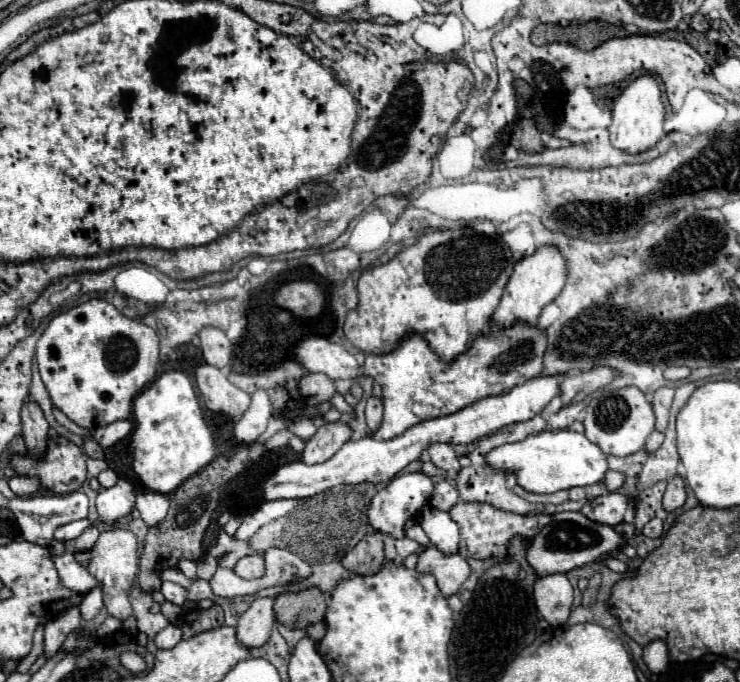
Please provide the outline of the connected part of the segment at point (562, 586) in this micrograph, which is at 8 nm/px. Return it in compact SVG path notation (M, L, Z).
M551 574L535 580L535 604L543 618L559 628L569 620L573 604L573 586L565 574Z

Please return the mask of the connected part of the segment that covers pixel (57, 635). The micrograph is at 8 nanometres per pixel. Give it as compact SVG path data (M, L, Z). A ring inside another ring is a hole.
M69 608L69 612L61 612L53 620L45 624L45 658L53 658L63 644L65 636L73 630L83 626L83 620L79 616L79 608Z

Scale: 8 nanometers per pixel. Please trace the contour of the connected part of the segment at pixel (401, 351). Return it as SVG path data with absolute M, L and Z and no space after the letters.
M517 324L509 330L491 326L491 332L477 336L473 346L465 354L461 354L453 364L441 362L439 356L431 352L429 344L417 334L411 334L407 340L403 340L401 346L397 346L397 350L393 350L391 354L365 354L363 366L357 366L353 370L345 370L345 348L319 336L303 340L295 350L295 360L301 360L301 364L305 364L309 372L323 372L333 380L355 380L359 376L369 376L377 384L381 384L385 398L385 416L381 428L373 434L373 438L391 440L401 436L413 424L455 414L477 400L505 394L513 386L539 376L543 368L543 354L545 332L537 326Z

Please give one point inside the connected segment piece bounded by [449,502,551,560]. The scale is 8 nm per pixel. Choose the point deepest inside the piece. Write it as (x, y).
(485, 531)

